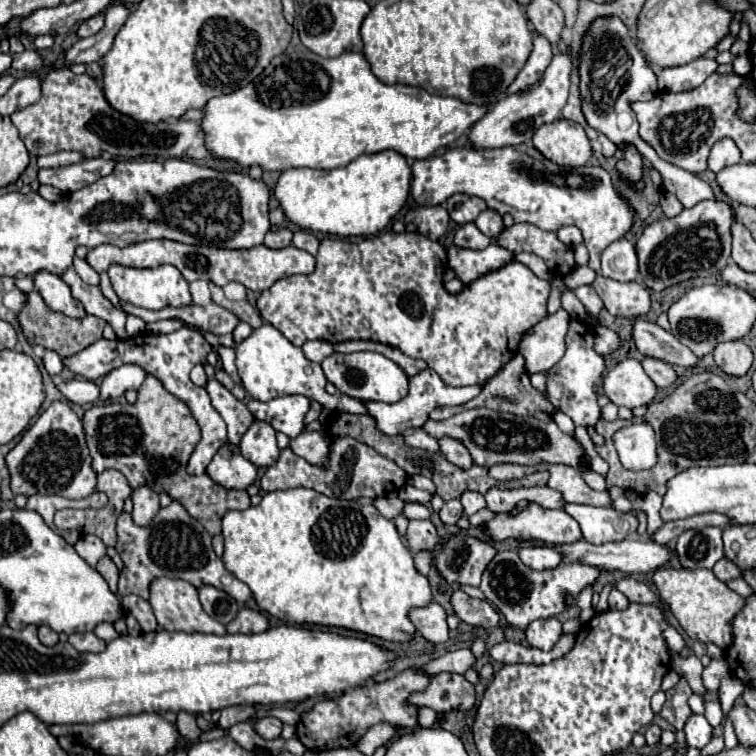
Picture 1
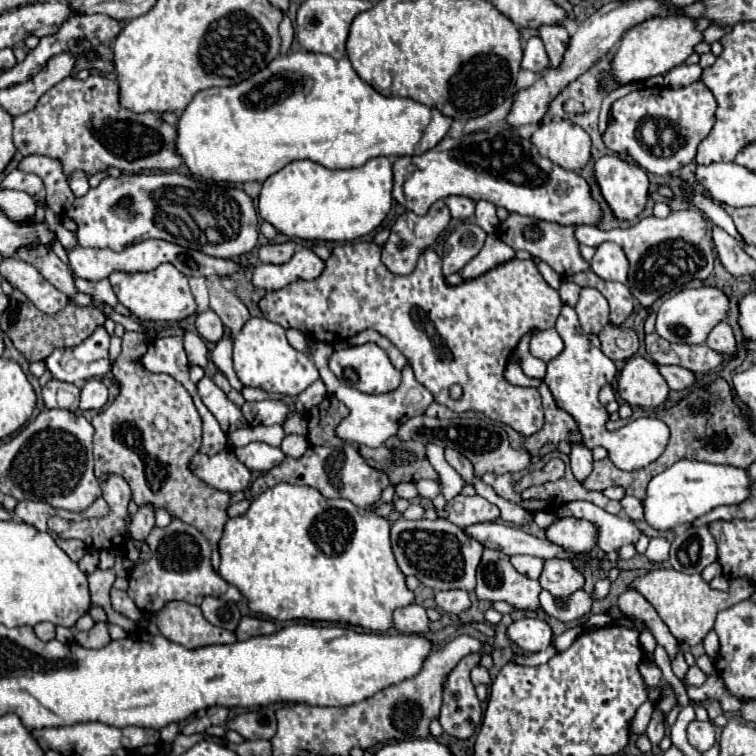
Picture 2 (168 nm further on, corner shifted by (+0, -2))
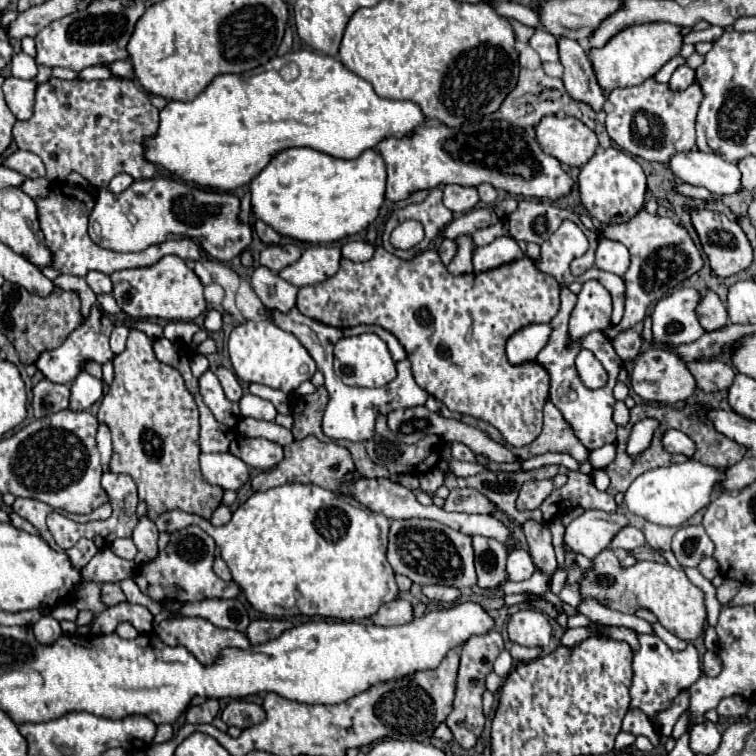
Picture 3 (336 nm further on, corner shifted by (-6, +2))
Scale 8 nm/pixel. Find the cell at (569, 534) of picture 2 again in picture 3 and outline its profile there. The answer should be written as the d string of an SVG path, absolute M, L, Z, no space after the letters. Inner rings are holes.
M584 511L566 527L564 543L584 557L596 557L606 549L612 537L628 525L626 515L606 513L606 511Z

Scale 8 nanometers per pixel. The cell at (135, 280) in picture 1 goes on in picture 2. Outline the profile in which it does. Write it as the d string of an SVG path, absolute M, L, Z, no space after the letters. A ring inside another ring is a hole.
M164 263L148 273L122 273L116 271L110 277L110 283L114 287L114 293L118 301L132 311L132 315L140 317L142 321L154 321L154 323L172 323L180 321L188 315L196 313L196 301L188 287L188 277L182 275L174 265Z

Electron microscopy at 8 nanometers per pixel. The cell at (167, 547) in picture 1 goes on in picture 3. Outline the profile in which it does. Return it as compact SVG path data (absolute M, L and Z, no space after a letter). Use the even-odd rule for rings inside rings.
M190 525L186 529L174 531L168 547L160 551L160 555L154 561L142 565L134 581L142 593L146 593L158 603L166 599L180 599L180 601L188 599L190 603L202 601L202 599L234 599L240 595L240 587L236 583L222 581L212 571L214 551L216 551L214 539L200 527Z

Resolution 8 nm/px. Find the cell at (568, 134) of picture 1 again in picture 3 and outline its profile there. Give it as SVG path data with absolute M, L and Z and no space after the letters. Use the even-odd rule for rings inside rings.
M548 115L540 119L534 129L542 151L556 157L566 167L582 167L598 147L594 131L574 117Z

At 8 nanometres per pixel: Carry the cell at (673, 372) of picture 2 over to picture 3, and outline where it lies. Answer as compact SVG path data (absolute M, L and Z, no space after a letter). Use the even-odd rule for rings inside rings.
M702 359L702 361L690 361L688 363L698 389L706 393L716 393L724 391L732 385L734 381L734 369L726 363L720 363L716 359Z

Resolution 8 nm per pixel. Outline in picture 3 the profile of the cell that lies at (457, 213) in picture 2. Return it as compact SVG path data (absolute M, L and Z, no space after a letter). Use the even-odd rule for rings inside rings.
M446 185L444 187L444 205L454 213L462 215L470 211L478 203L476 187L462 187L462 185Z

